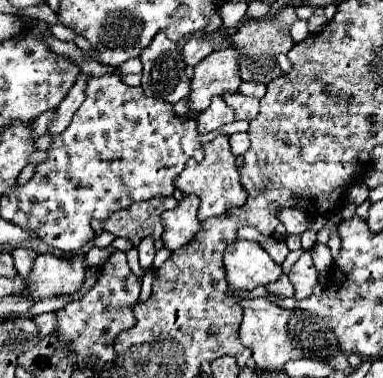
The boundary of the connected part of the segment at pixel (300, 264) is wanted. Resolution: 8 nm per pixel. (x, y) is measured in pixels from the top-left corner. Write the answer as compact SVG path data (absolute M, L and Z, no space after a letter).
M304 252L300 256L300 260L292 266L290 274L288 274L290 282L294 284L294 288L298 290L296 292L296 300L300 298L308 298L312 294L312 288L316 286L318 281L318 272L312 264L312 258L308 252Z

